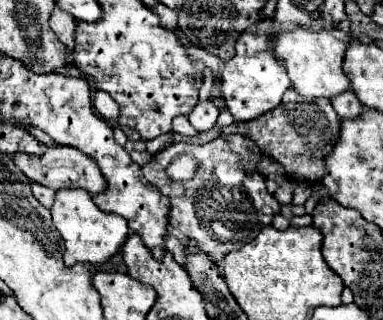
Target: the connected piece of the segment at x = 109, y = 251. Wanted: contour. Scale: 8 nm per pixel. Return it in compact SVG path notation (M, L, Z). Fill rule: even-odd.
M64 189L56 193L56 201L52 205L52 223L64 239L66 267L72 267L72 263L106 263L122 249L128 237L126 219L98 211L90 193L82 189Z

